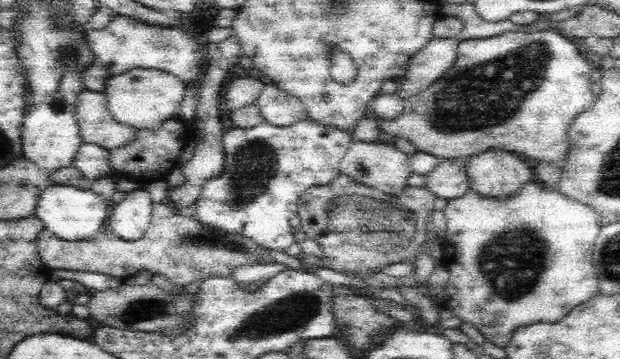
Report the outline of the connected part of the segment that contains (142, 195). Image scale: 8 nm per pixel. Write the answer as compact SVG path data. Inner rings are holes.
M144 189L126 192L109 215L107 227L124 241L136 241L145 237L151 222L153 203Z

